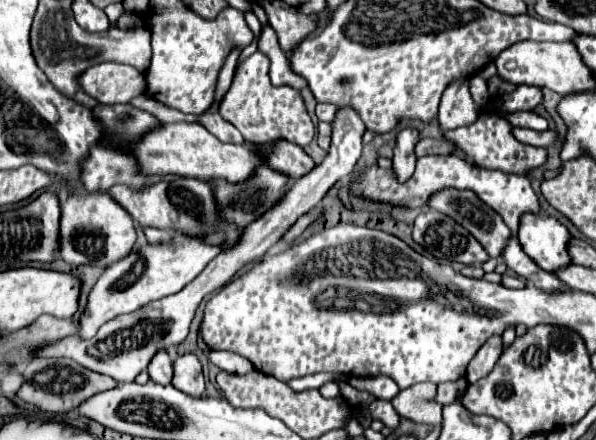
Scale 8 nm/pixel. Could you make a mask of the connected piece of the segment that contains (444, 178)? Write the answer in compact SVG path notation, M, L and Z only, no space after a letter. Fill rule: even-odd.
M446 154L446 156L422 156L418 158L416 162L416 170L412 174L412 178L404 184L400 184L394 176L392 170L384 170L380 166L372 166L372 168L366 168L352 184L352 192L354 194L364 194L366 198L370 200L380 200L380 202L390 202L394 206L410 206L410 208L416 208L416 206L424 206L428 202L428 198L446 188L446 186L452 186L452 188L458 188L458 190L464 190L464 188L470 188L474 190L482 202L486 202L490 208L494 208L502 220L506 222L506 226L512 230L512 234L518 232L520 228L520 220L524 214L530 214L530 212L540 212L540 202L538 202L538 196L534 194L532 186L530 186L530 180L526 176L516 176L516 174L504 174L500 170L486 170L486 168L476 168L472 164L466 164L464 158L460 158L458 154Z

